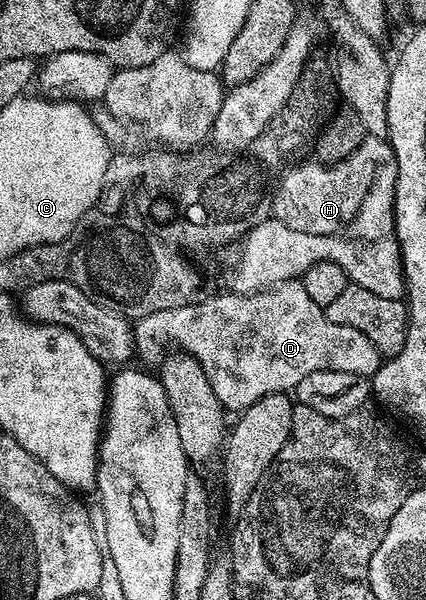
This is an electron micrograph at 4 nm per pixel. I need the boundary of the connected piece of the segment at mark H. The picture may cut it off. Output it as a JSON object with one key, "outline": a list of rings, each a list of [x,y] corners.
{"outline":[[[367,134],[364,142],[360,142],[360,146],[356,146],[356,150],[348,154],[348,158],[335,164],[313,163],[298,164],[295,168],[287,167],[287,172],[283,171],[277,177],[276,187],[272,192],[273,219],[292,226],[292,230],[304,230],[308,234],[321,236],[346,236],[350,240],[379,240],[393,233],[398,167],[389,139]]]}

